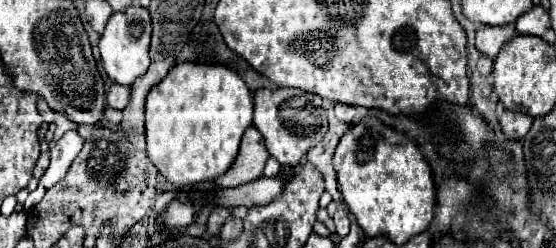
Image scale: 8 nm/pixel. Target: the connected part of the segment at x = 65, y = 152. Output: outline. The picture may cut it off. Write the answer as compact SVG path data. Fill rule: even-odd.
M66 132L50 150L52 154L52 160L50 160L50 166L48 170L44 172L44 176L38 180L38 188L34 192L30 192L26 204L24 204L24 210L28 212L32 206L36 206L44 192L48 188L52 188L52 184L58 184L58 180L62 180L72 164L72 160L78 156L80 148L84 144L84 138L78 134L78 132Z

